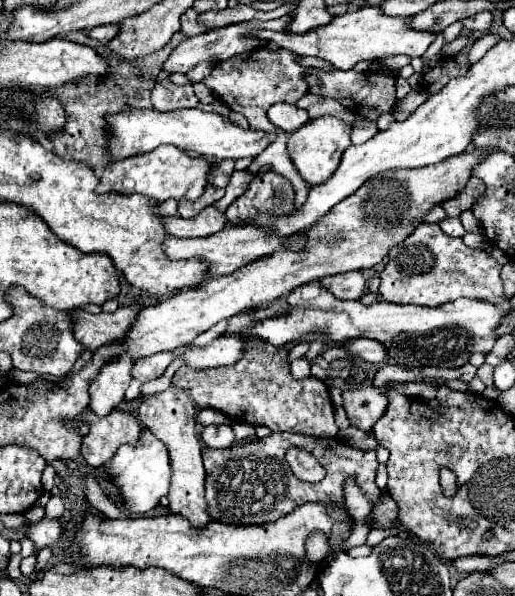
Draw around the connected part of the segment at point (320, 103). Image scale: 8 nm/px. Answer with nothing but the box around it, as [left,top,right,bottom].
[296,93,356,125]

